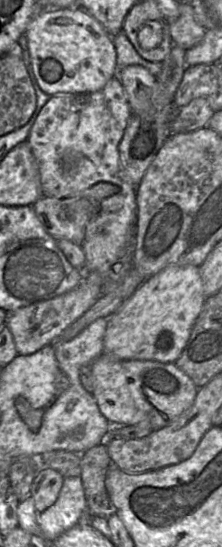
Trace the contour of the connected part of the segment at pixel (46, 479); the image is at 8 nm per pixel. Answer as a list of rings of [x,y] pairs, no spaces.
[[[42,469],[38,472],[31,486],[37,514],[44,512],[57,501],[64,479],[61,473],[53,469]]]

